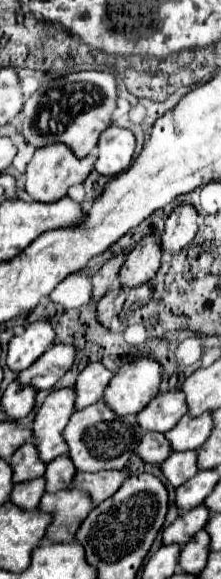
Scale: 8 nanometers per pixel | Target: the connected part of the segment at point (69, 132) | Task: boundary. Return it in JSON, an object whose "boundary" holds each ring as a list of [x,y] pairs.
{"boundary":[[[78,71],[50,79],[24,103],[20,133],[36,149],[64,143],[76,157],[86,157],[96,147],[100,133],[110,125],[112,111],[116,109],[116,91],[116,77],[106,71]]]}

